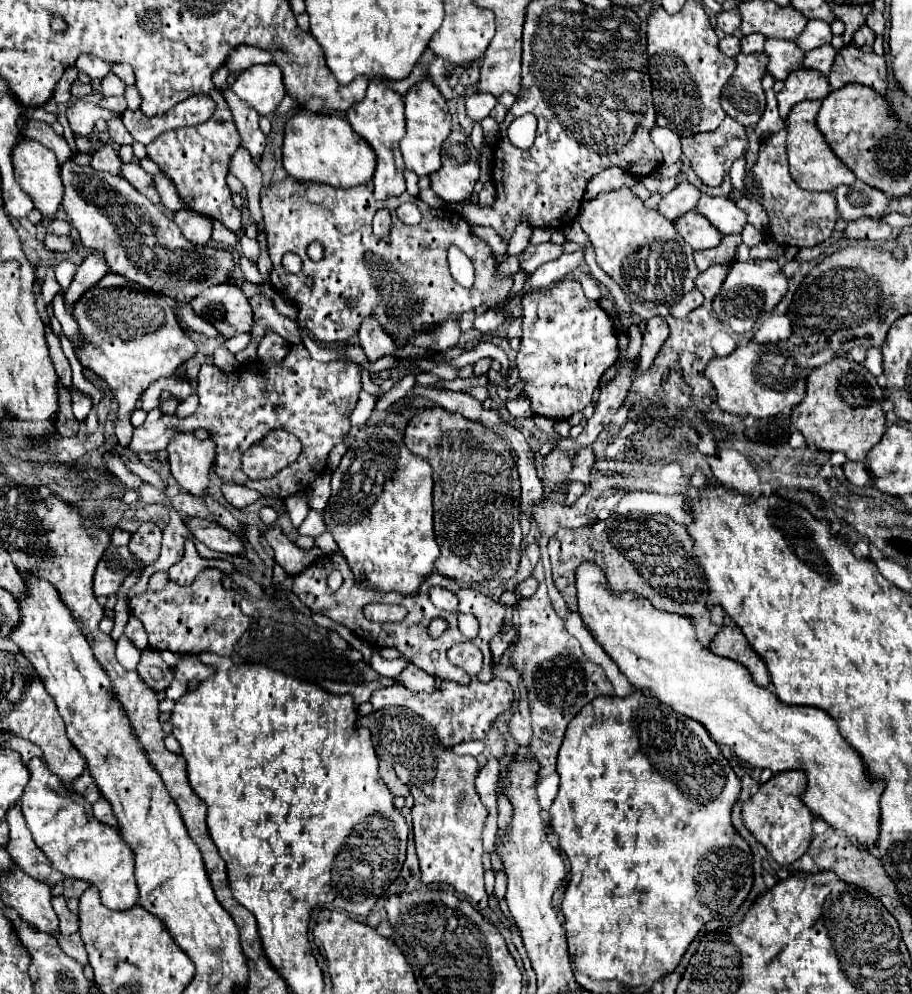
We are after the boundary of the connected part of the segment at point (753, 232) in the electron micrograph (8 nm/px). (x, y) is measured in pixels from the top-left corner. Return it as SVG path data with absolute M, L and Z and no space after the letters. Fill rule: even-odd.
M745 225L745 229L743 229L743 243L747 245L747 247L754 247L759 244L759 241L763 239L763 235L761 235L761 231L759 229L755 229L753 225Z

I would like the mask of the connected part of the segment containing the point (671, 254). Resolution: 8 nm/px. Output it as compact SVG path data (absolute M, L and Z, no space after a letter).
M631 187L607 191L583 203L577 221L589 235L599 267L621 285L631 301L645 307L655 307L659 303L673 305L687 291L695 289L699 269L693 261L691 245L677 235L673 221L661 217L655 209L647 209L643 201L633 195Z

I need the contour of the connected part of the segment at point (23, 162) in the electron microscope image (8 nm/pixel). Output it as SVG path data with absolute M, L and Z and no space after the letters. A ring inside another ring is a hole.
M25 141L21 149L13 149L11 157L13 157L13 167L15 167L15 181L31 197L35 209L39 209L43 217L55 219L63 201L63 183L61 183L61 167L57 165L53 151L37 141Z

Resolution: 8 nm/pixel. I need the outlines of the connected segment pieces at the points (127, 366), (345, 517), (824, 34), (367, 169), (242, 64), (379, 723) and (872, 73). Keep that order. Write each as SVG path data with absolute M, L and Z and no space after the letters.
M107 273L93 289L89 289L71 313L87 339L87 343L77 351L81 365L93 369L117 395L117 439L127 451L133 435L129 413L135 409L139 395L155 379L171 377L179 367L195 357L197 347L181 329L169 301L163 295L135 287L125 277L115 273Z
M365 425L355 433L353 445L335 469L331 489L333 493L323 519L353 569L357 583L361 587L415 593L421 581L433 573L433 563L439 557L433 533L433 469L429 461L413 455L393 425Z
M809 21L805 31L795 39L797 45L803 49L803 51L811 51L811 49L817 49L825 43L831 43L833 39L833 33L831 33L831 25L825 23L825 21Z
M297 109L285 125L283 167L293 179L325 183L335 189L349 189L369 183L375 173L375 163L377 155L373 147L351 129L345 117Z
M241 45L237 49L233 49L233 53L227 57L227 69L231 73L237 73L237 71L243 71L251 65L269 65L273 63L273 55L265 49L259 49L259 47L251 47L251 45Z
M385 707L379 709L367 717L359 719L359 725L369 727L373 735L373 745L377 751L377 757L391 763L397 777L409 787L415 805L413 805L413 833L415 833L415 847L417 857L421 865L421 881L425 885L451 885L459 893L465 893L473 905L479 909L487 907L487 893L483 887L483 845L481 845L481 829L483 823L459 823L457 811L461 803L467 799L467 809L471 813L477 813L473 817L479 817L479 795L475 791L475 777L479 771L479 763L475 757L459 757L451 749L445 749L445 745L437 739L435 729L417 713L401 707Z
M845 45L837 53L837 61L829 73L831 89L841 89L849 83L861 83L877 93L885 95L889 91L889 67L885 57L869 51L861 51L855 45Z

